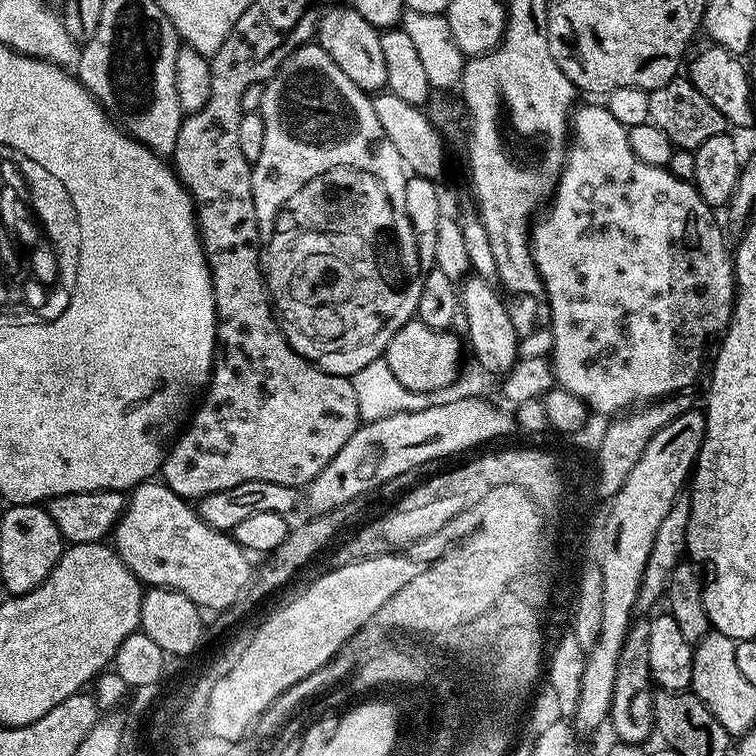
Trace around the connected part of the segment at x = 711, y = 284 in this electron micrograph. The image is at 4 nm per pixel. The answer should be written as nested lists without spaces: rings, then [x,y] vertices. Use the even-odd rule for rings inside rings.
[[[588,104],[577,107],[570,120],[571,144],[560,182],[556,185],[551,201],[552,213],[548,220],[533,227],[530,232],[532,256],[544,284],[544,296],[548,300],[548,316],[552,319],[552,352],[550,359],[555,383],[567,392],[581,397],[593,413],[611,417],[631,409],[637,402],[652,402],[667,397],[677,390],[684,390],[696,376],[696,363],[700,360],[700,347],[711,332],[719,333],[728,327],[734,303],[734,264],[730,259],[730,248],[724,235],[718,230],[713,213],[695,187],[687,179],[679,180],[667,167],[655,168],[642,162],[630,150],[628,129],[622,127],[618,118],[608,112],[607,107]]]

